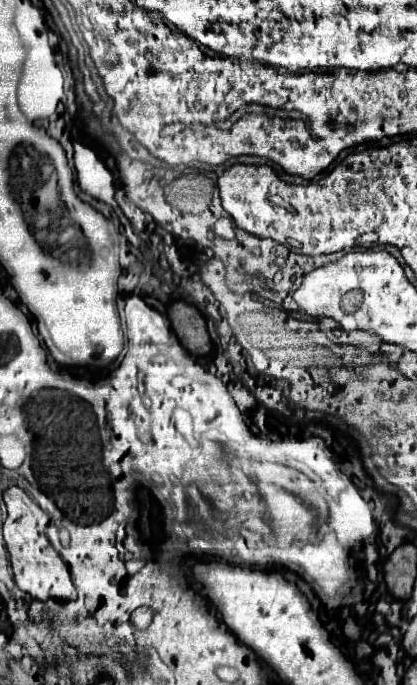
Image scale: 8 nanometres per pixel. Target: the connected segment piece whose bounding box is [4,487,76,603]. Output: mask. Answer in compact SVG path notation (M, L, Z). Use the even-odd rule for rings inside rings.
M10 487L4 493L4 503L8 507L8 519L4 523L4 543L6 543L8 555L10 551L18 551L18 565L14 565L14 559L10 559L16 585L24 593L28 593L32 599L38 599L38 601L48 601L48 599L56 599L62 603L74 601L76 587L70 579L70 571L46 537L48 515L18 487Z

